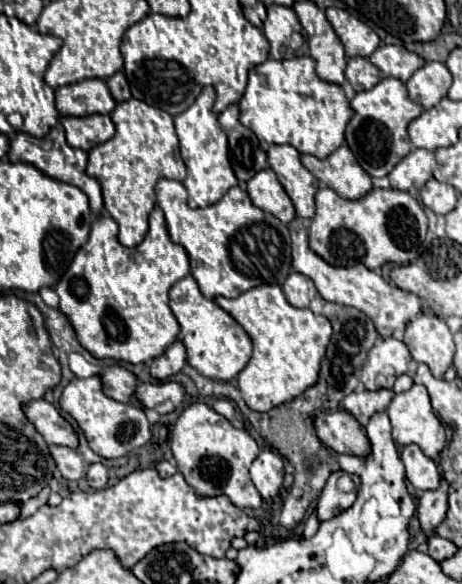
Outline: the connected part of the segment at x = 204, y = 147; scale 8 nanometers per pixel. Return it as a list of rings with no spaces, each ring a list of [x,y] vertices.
[[[204,86],[196,102],[184,110],[182,114],[174,116],[176,134],[180,140],[180,154],[186,164],[188,176],[184,178],[184,186],[188,190],[188,206],[190,208],[204,208],[218,202],[232,186],[238,186],[238,178],[228,160],[228,140],[226,134],[212,110],[216,92],[212,86]]]

